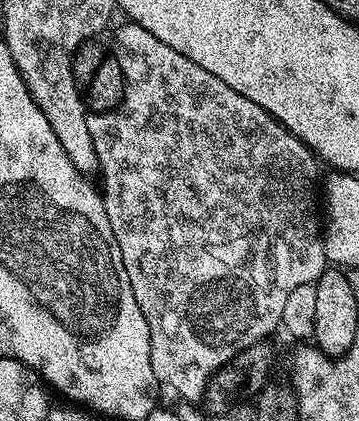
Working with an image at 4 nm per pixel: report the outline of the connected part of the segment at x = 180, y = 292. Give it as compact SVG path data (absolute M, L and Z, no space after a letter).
M127 19L124 22L115 29L115 53L113 49L114 64L115 61L119 64L119 73L123 76L121 100L106 111L88 112L87 126L89 135L93 135L93 147L99 160L98 176L103 177L101 192L105 215L109 215L109 227L113 227L113 235L121 251L121 263L125 263L129 287L133 287L133 299L137 299L137 307L141 307L145 323L149 323L153 375L160 386L168 385L177 396L199 403L209 379L222 365L229 363L233 355L245 351L245 347L270 338L270 333L280 328L281 311L285 311L285 303L291 292L302 285L314 285L323 270L328 268L329 262L323 250L321 217L315 214L320 166L307 145L296 139L284 125L273 120L264 109L257 107L253 99L237 95L237 91L221 83L217 75L205 71L205 67L197 67L197 63L193 63L193 59L185 59L181 51L165 47L161 39L149 35L149 31L145 31L145 27L136 21Z

